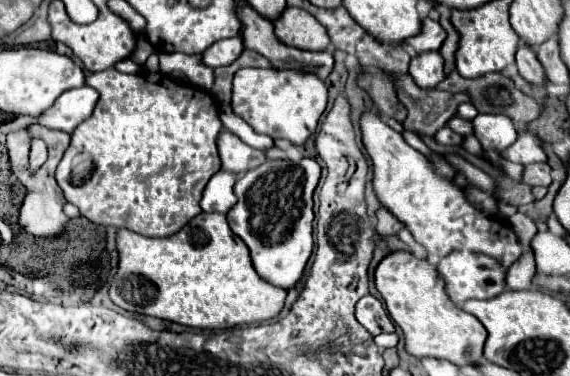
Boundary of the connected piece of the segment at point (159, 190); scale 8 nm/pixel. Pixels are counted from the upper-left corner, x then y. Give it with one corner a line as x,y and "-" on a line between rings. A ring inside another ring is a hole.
110,68
94,72
86,78
86,84
98,90
100,100
92,116
72,132
72,142
56,168
56,182
64,198
94,224
128,228
154,238
176,234
202,212
200,198
206,180
220,170
216,138
222,122
216,100
210,92
190,84
176,84
162,72
122,74

